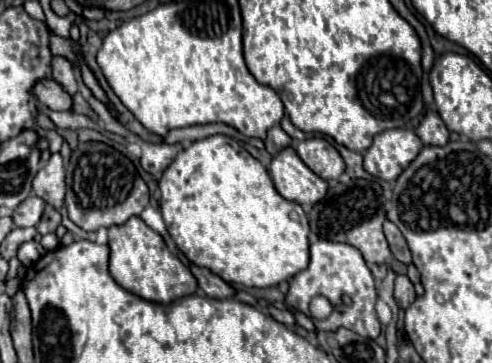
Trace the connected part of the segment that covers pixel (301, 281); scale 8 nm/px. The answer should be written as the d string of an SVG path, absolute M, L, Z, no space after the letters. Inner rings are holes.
M317 240L315 244L311 244L311 262L305 270L301 270L291 278L285 302L291 308L301 310L303 314L309 316L309 302L315 296L325 296L337 308L331 312L329 318L315 320L317 330L335 332L337 328L345 326L367 338L379 336L379 320L375 314L375 302L377 302L375 280L363 256L351 244L329 242L329 240Z

